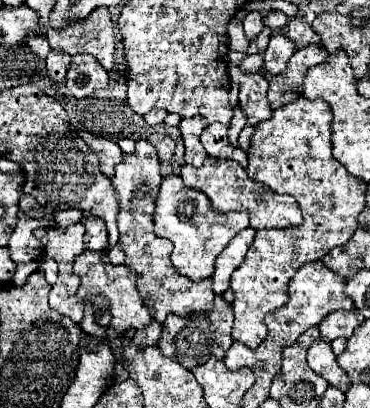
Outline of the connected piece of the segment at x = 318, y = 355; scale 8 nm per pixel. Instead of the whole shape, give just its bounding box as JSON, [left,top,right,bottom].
[308,340,350,392]

